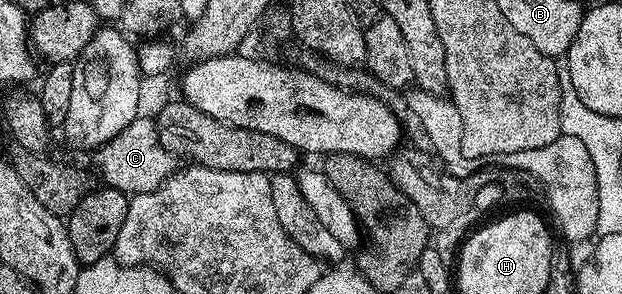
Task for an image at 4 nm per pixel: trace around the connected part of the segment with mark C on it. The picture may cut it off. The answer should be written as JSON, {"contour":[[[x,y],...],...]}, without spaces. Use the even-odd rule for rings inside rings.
{"contour":[[[138,116],[131,120],[131,124],[127,124],[119,136],[97,147],[95,157],[104,185],[113,190],[122,190],[130,196],[159,188],[175,173],[175,156],[157,139],[157,124],[152,117]]]}

